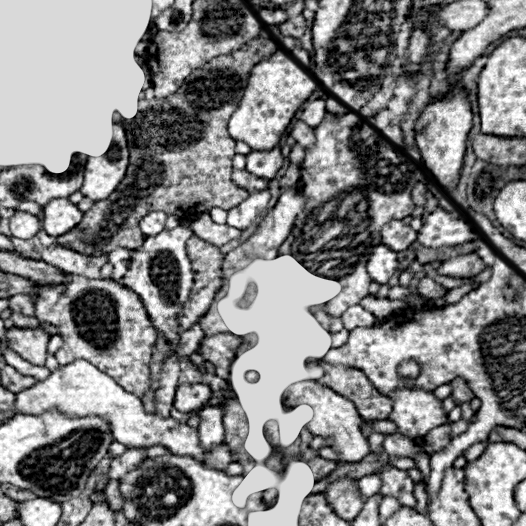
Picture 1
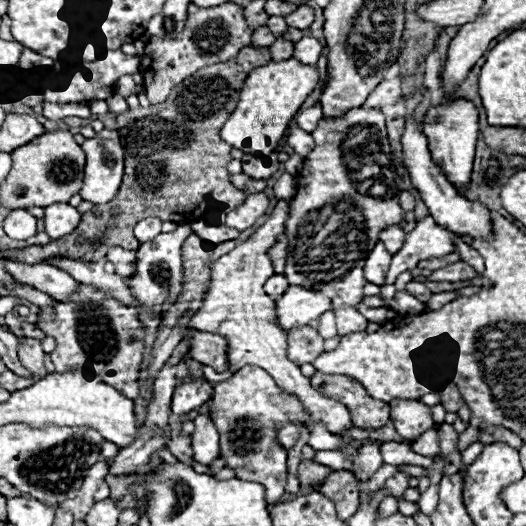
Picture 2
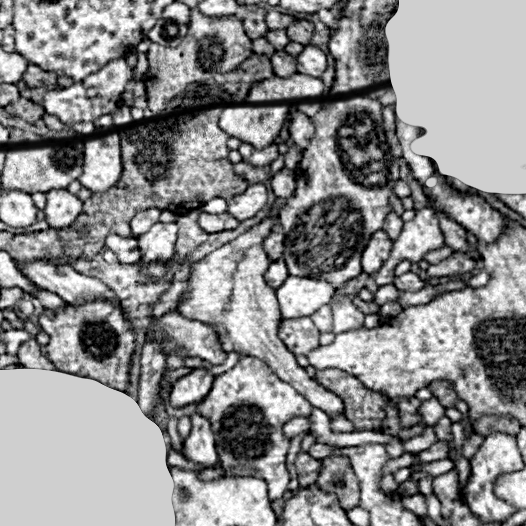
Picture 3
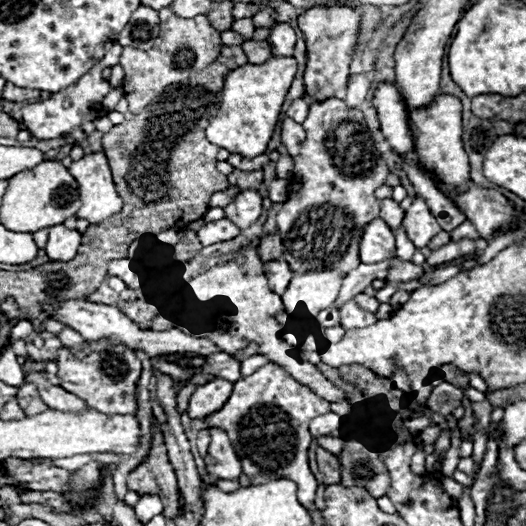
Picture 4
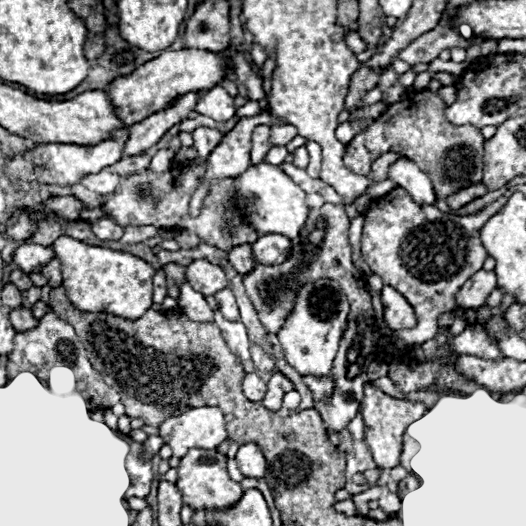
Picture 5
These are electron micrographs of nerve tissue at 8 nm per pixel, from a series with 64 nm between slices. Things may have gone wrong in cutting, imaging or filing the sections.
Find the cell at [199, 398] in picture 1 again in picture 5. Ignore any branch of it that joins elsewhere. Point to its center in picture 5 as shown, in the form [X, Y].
[399, 313]

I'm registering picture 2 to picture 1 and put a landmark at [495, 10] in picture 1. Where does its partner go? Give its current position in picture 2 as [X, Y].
[498, 6]

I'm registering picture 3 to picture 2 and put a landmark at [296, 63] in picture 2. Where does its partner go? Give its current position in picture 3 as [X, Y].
[299, 78]

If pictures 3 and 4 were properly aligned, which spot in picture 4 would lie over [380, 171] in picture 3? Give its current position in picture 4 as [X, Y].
[371, 166]

